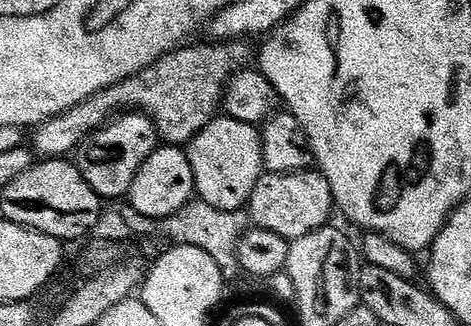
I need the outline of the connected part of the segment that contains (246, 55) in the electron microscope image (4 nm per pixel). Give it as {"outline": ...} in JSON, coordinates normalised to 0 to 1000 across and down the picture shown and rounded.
{"outline":[[[518,123],[469,129],[450,141],[406,138],[344,169],[327,199],[312,202],[282,239],[174,307],[174,319],[157,319],[157,331],[74,390],[70,411],[76,414],[64,439],[66,457],[93,491],[136,485],[151,475],[204,399],[265,344],[295,344],[314,359],[342,439],[397,451],[461,359],[484,248],[507,215],[533,206],[539,190],[539,153]]]}

